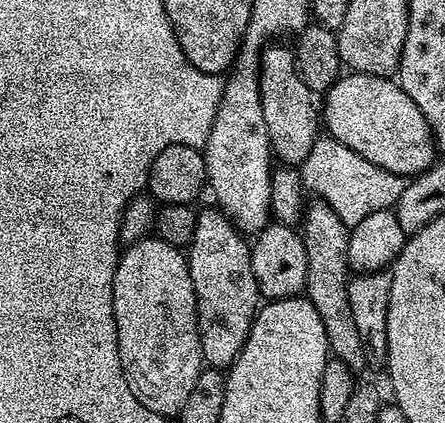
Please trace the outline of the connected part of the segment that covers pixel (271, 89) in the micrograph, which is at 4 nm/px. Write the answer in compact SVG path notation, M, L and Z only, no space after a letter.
M271 44L262 51L262 69L258 71L260 84L260 104L264 108L264 128L268 128L268 140L273 157L279 163L295 168L301 167L302 161L312 152L312 144L320 137L320 106L314 103L315 91L304 84L298 75L298 65L294 62L294 52L289 45Z

